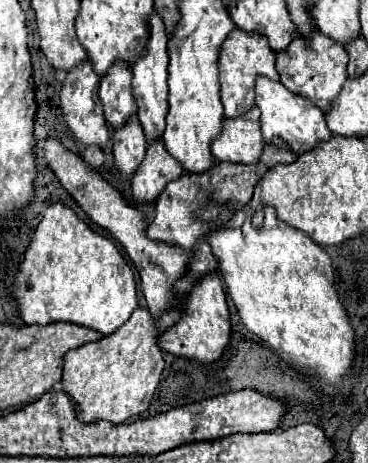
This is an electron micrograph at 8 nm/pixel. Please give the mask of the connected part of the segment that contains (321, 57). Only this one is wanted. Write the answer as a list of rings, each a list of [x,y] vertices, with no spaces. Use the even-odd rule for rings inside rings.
[[[315,32],[311,40],[303,40],[301,36],[299,38],[295,36],[287,52],[277,54],[277,72],[281,74],[281,84],[287,90],[311,100],[315,106],[327,112],[331,110],[331,102],[339,96],[339,92],[343,90],[349,78],[347,76],[347,50],[321,32]]]

